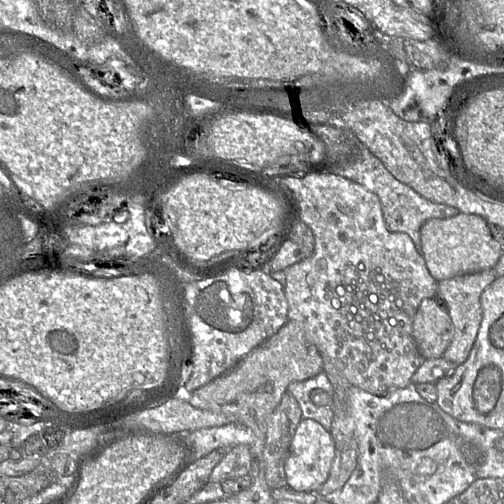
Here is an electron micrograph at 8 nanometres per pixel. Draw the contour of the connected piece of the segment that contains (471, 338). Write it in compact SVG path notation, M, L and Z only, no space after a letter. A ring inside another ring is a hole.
M494 267L476 273L455 276L439 281L437 284L437 296L447 309L454 326L453 339L443 356L457 366L467 360L473 348L482 320L481 295L486 287L495 280L495 276L496 269Z

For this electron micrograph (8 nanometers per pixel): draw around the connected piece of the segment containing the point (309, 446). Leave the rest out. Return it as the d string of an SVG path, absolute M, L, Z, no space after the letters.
M303 418L297 426L285 461L288 486L300 492L317 492L327 481L334 458L335 444L330 432L315 420Z

